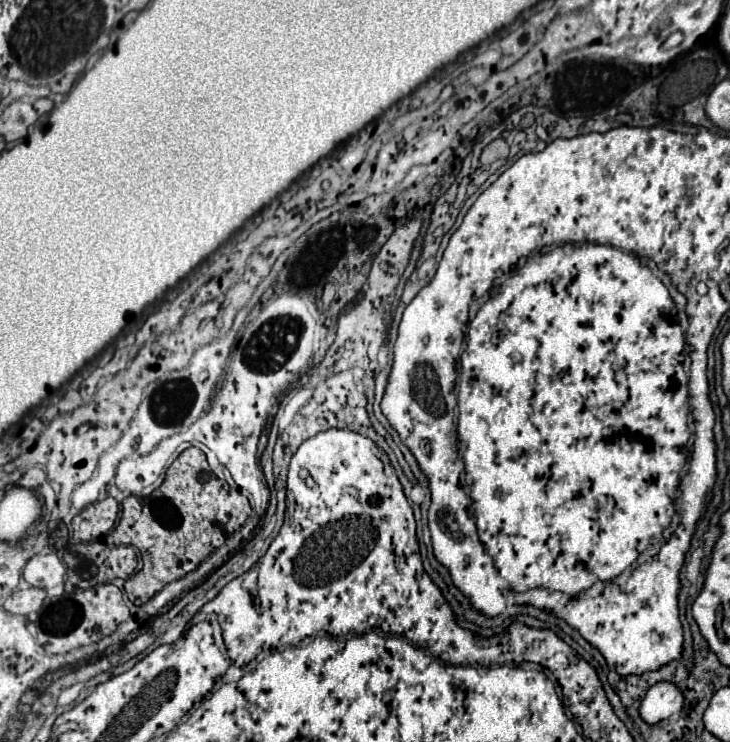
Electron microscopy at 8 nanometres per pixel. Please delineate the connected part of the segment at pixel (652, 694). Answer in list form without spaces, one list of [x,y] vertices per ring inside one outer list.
[[[661,681],[661,683],[655,683],[647,691],[645,699],[641,701],[639,713],[647,723],[655,725],[655,723],[665,721],[673,713],[679,713],[683,707],[683,701],[685,701],[685,697],[675,683]]]

